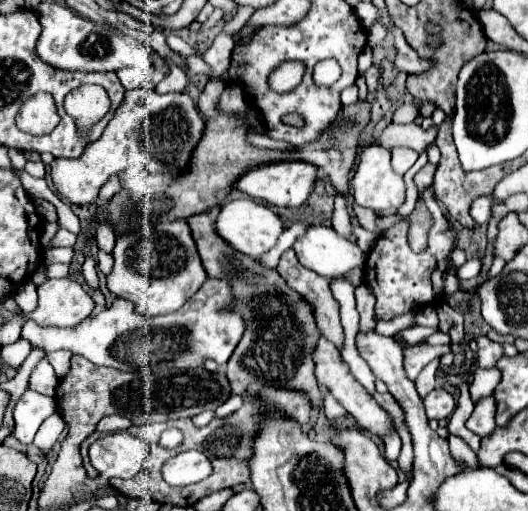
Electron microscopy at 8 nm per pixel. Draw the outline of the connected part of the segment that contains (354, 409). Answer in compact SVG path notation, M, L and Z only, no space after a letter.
M324 337L318 341L318 349L314 353L314 361L316 361L316 377L318 377L318 383L324 385L326 389L330 389L330 393L336 397L338 403L344 405L344 409L356 419L358 427L368 431L370 435L376 435L376 437L386 437L390 433L396 433L396 425L392 421L392 417L372 399L372 395L352 377L346 361L340 359L340 349L326 341Z

